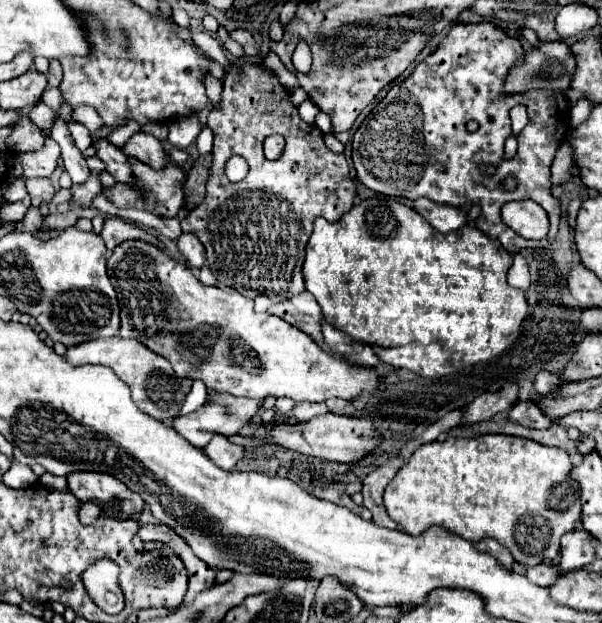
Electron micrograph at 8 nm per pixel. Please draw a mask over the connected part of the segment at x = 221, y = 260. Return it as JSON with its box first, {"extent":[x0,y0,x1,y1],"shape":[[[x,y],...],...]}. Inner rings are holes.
{"extent":[181,59,357,299],"shape":[[[243,59],[239,61],[239,67],[233,65],[227,71],[223,83],[223,105],[215,107],[207,121],[209,129],[215,135],[207,197],[181,221],[181,229],[183,233],[195,233],[199,237],[207,251],[207,265],[221,285],[227,285],[251,299],[255,295],[271,293],[301,293],[305,289],[301,267],[305,261],[305,245],[311,237],[313,219],[325,217],[327,221],[337,221],[355,203],[357,191],[355,183],[349,177],[349,165],[345,161],[345,155],[337,155],[325,147],[323,133],[315,125],[301,121],[297,109],[289,101],[287,89],[279,83],[275,73],[269,73],[257,63]],[[273,133],[283,135],[287,143],[279,161],[267,161],[263,155],[263,141]],[[223,151],[247,159],[249,173],[243,181],[231,183],[225,177]]]}

